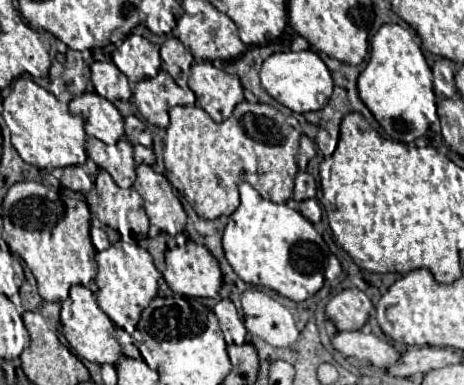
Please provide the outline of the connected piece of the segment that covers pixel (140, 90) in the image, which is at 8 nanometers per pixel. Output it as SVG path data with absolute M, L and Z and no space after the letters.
M161 70L156 78L142 80L134 86L130 102L154 126L168 126L168 108L194 104L194 94L182 90L173 78Z

